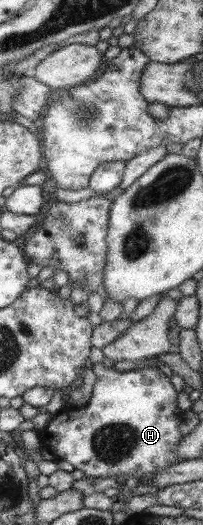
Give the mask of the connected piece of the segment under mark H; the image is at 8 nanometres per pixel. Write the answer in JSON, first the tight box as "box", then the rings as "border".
{"box":[42,363,182,485],"border":[[[98,363],[92,369],[98,377],[92,398],[80,409],[66,407],[54,415],[42,431],[43,446],[89,478],[134,476],[140,485],[148,485],[159,470],[182,461],[176,454],[182,441],[177,390],[155,367],[118,372]]]}

